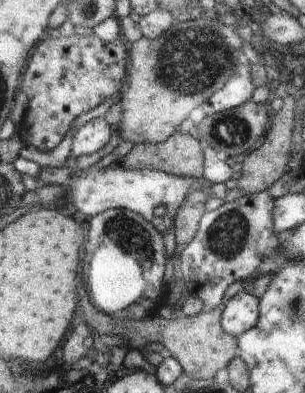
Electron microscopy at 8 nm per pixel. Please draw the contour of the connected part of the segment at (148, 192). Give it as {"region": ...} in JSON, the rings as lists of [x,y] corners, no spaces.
{"region":[[[92,166],[84,177],[80,175],[78,179],[71,179],[67,186],[66,200],[69,201],[84,215],[98,216],[99,213],[109,209],[120,208],[135,211],[142,217],[147,218],[156,229],[160,230],[166,239],[166,247],[169,253],[174,253],[177,243],[175,242],[175,217],[179,208],[185,203],[196,179],[194,177],[184,177],[165,173],[164,171],[130,171],[116,167],[98,169]]]}

